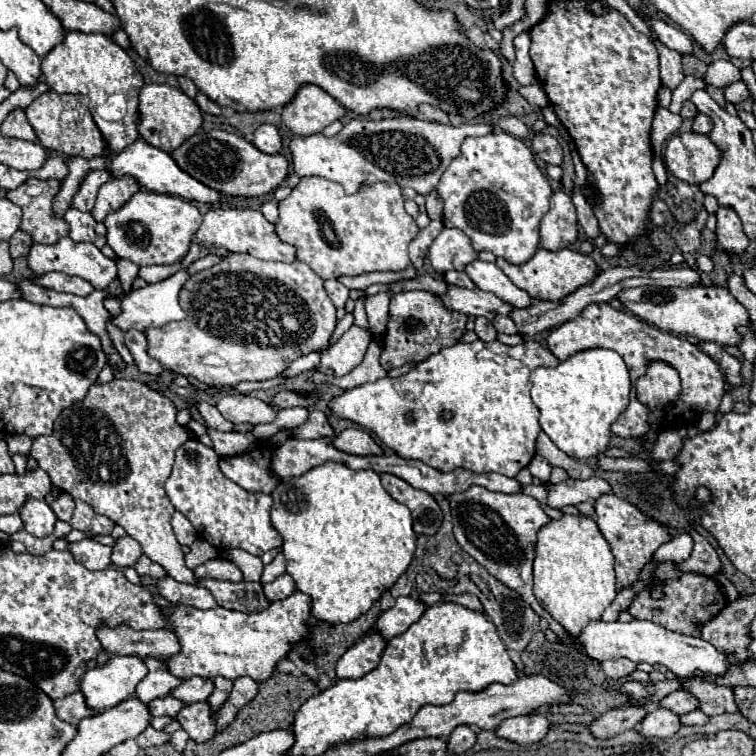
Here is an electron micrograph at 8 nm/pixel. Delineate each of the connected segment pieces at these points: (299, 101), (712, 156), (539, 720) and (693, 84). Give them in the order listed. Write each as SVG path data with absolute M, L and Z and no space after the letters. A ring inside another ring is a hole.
M302 85L294 99L282 107L282 123L294 135L314 135L340 119L346 109L318 85Z
M694 131L670 137L664 149L664 165L686 183L702 183L712 177L716 163L720 163L718 147L708 135L696 135Z
M532 713L532 715L504 719L494 733L506 741L512 741L518 745L530 745L544 739L548 727L550 727L550 721L544 715Z
M686 75L686 79L674 89L674 93L672 93L672 103L670 103L668 111L670 111L670 113L680 113L682 103L684 103L686 99L690 99L694 91L704 89L704 87L706 87L706 83L704 83L700 77L696 77L696 75Z

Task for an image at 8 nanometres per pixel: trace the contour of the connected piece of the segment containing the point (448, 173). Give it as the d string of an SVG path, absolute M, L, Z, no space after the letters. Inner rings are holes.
M490 133L484 137L466 137L460 155L452 159L448 169L442 173L438 185L438 195L444 201L444 225L464 231L476 251L492 251L496 257L504 257L508 263L526 263L540 245L540 219L548 213L548 203L552 197L550 179L538 169L532 151L520 137L510 133Z

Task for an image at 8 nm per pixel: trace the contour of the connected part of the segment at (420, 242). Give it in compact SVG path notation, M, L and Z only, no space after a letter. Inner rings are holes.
M430 221L430 225L420 229L416 239L410 243L410 261L415 269L419 270L423 266L426 249L434 241L438 229L442 229L442 227L444 227L442 221Z

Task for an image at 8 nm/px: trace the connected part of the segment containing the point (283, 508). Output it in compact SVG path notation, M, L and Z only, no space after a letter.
M324 463L320 467L314 467L312 471L308 471L306 475L298 477L298 479L292 479L288 485L286 483L280 483L276 485L276 489L272 491L272 499L274 499L274 505L272 505L272 511L270 511L270 519L272 519L272 525L274 529L280 533L282 537L282 553L286 557L286 571L288 575L294 579L296 583L296 589L306 593L312 603L310 603L310 613L312 617L320 619L320 621L326 621L330 625L338 625L338 623L352 623L356 621L360 615L364 615L372 603L376 599L380 599L380 595L390 589L396 579L408 569L410 561L412 561L412 555L414 555L414 549L416 549L416 533L412 531L412 515L408 511L408 507L404 507L402 503L394 501L386 489L382 487L380 483L380 477L378 473L374 473L372 469L362 469L362 471L354 471L342 463Z

